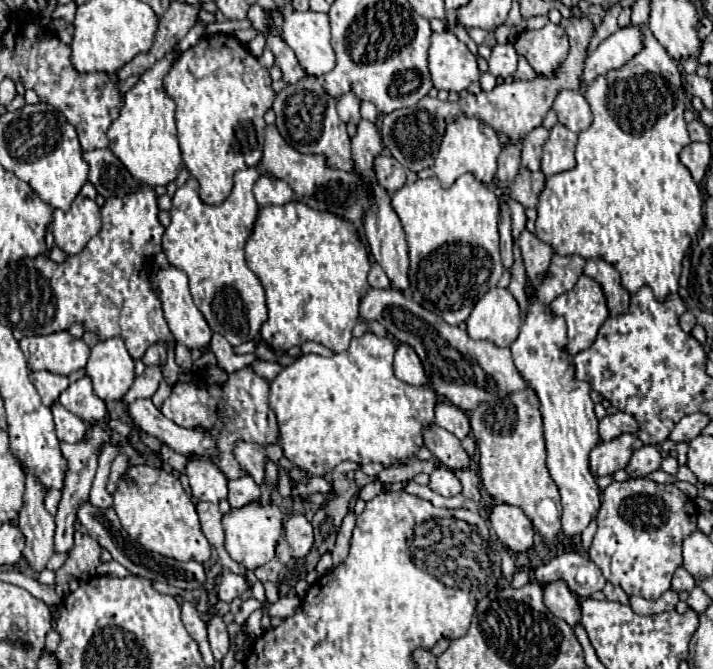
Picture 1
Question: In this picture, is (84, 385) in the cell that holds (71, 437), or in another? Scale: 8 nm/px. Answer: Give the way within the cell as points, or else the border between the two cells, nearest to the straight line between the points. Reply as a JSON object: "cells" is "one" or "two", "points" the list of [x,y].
{"cells":"two","points":[[58,401],[66,410],[69,410],[72,414],[78,416],[80,420],[88,424]]}

